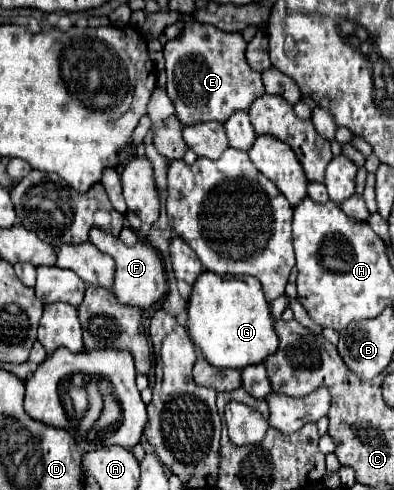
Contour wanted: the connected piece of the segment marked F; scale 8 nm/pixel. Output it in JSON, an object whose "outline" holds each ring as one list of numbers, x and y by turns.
{"outline":[[93,227,89,231,89,241,103,253,107,253,109,257,113,257,115,261,115,277,113,277,113,295,117,297,119,303,123,305,131,305,131,307,139,307,139,309,147,309,151,307,155,301,159,301,165,291,167,291,167,283,165,283,165,273,163,273,163,265,161,259,157,255,157,251,147,245,147,243,135,243,133,247,127,247,119,237,113,237,97,227]]}

